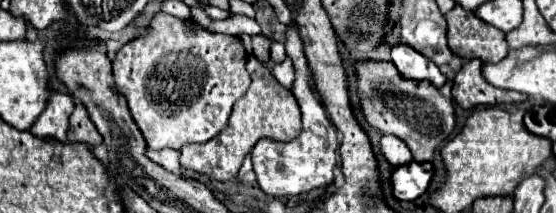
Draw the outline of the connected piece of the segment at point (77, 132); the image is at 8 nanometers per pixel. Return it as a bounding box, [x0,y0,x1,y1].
[69,102,101,146]

